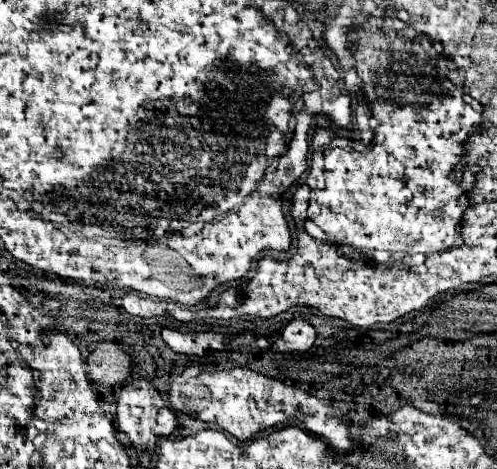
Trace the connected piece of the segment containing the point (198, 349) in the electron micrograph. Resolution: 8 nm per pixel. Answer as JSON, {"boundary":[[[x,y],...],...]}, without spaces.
{"boundary":[[[163,328],[161,336],[165,340],[165,344],[179,352],[179,354],[195,354],[195,356],[203,356],[209,350],[223,350],[227,348],[231,336],[227,334],[215,334],[215,332],[201,332],[201,334],[181,334],[177,330],[171,328]]]}

